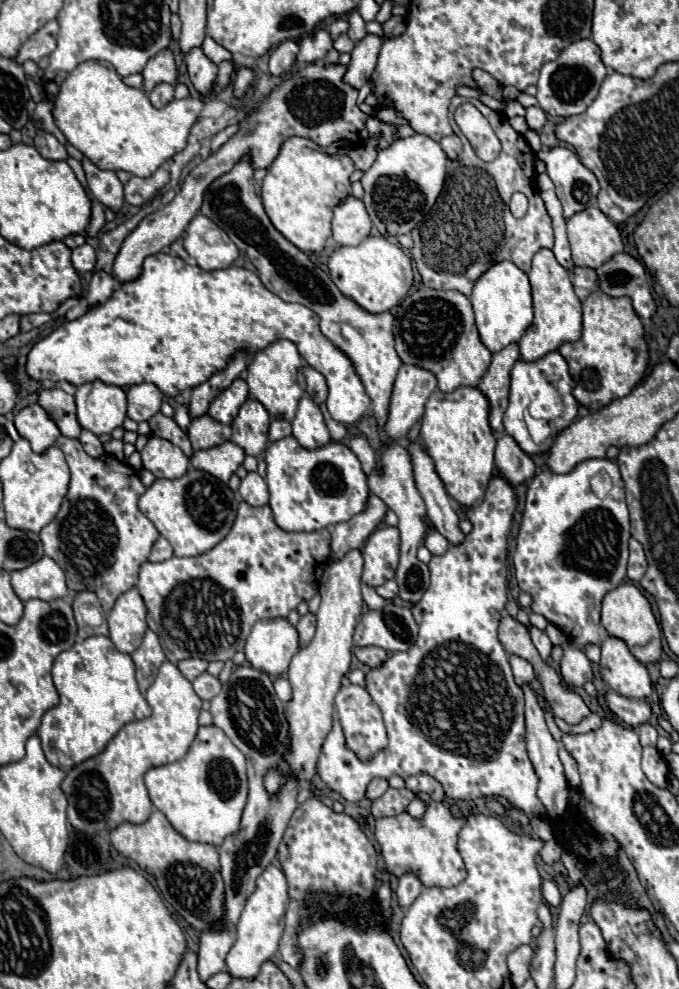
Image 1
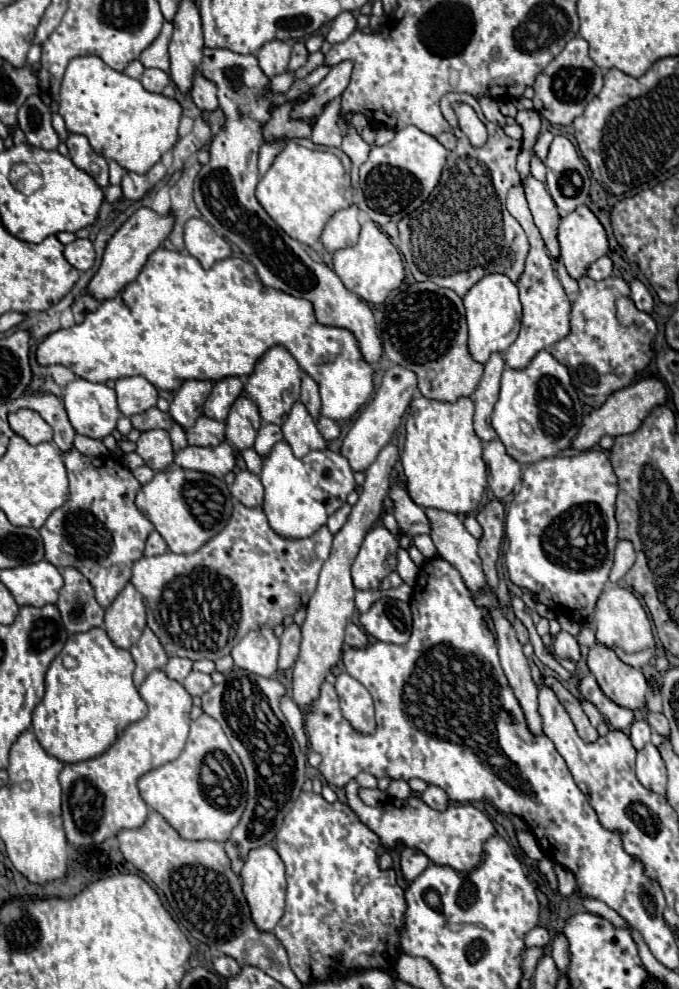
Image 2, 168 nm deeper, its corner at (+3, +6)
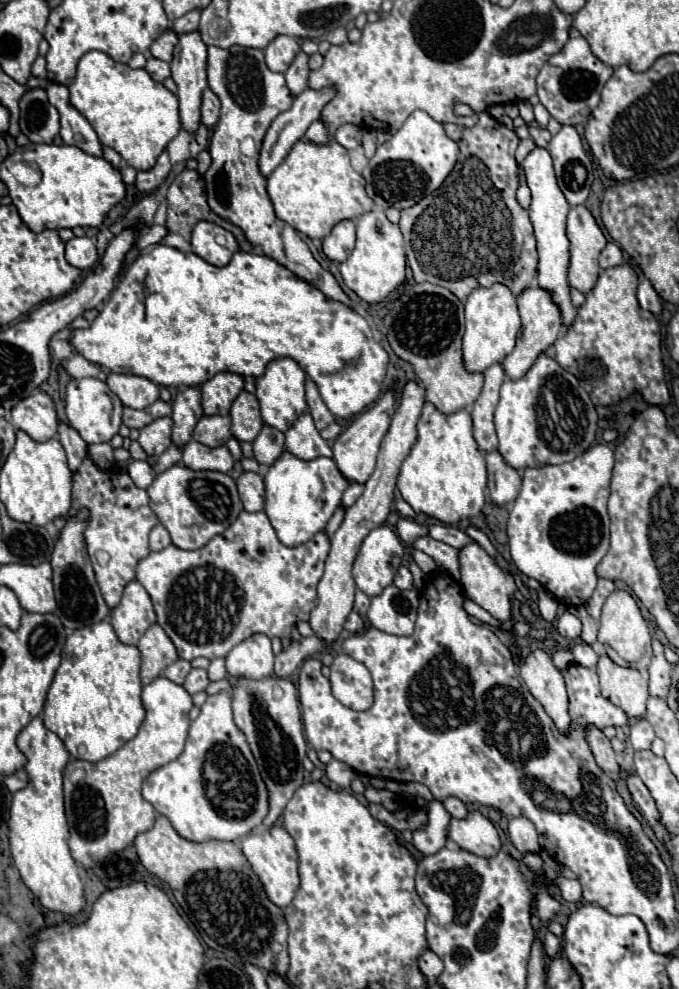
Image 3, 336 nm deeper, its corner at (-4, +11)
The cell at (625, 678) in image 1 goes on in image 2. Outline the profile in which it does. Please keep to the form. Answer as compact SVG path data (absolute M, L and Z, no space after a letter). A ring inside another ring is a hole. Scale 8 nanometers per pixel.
M595 644L589 650L587 666L603 694L615 704L629 710L639 710L645 704L645 694L649 690L647 678L641 670L623 664L611 648Z

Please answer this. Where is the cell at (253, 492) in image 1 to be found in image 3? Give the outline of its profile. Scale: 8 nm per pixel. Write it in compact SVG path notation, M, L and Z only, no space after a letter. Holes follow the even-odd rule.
M244 471L236 479L236 485L238 485L238 493L240 493L240 499L242 499L246 511L262 511L264 509L264 491L266 489L264 489L264 481L258 473Z

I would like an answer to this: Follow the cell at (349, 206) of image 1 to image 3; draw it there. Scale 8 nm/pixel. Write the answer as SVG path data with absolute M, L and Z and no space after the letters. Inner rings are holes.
M344 219L332 227L332 233L324 239L324 253L328 259L340 263L344 261L356 243L356 221Z

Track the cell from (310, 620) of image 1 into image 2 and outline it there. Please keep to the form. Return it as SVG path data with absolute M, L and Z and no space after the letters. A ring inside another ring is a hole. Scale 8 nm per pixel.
M291 624L285 628L285 632L279 638L279 668L289 670L293 668L297 656L299 656L299 644L301 644L301 628L297 624Z

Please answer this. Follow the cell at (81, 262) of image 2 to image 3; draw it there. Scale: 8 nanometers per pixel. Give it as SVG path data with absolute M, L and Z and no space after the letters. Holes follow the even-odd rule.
M74 237L66 243L66 261L78 269L90 269L98 261L96 245L90 237Z

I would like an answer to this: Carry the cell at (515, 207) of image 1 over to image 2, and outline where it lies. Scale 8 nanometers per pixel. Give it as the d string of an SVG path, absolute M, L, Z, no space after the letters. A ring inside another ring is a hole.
M523 150L519 153L516 169L521 182L517 186L513 186L507 194L507 210L523 226L523 230L529 238L529 244L531 244L531 250L529 250L529 256L527 256L527 262L525 262L525 272L517 282L519 300L521 300L521 306L523 306L521 332L519 332L517 340L509 346L509 350L505 352L505 364L509 368L515 368L515 370L525 368L537 352L541 352L541 350L553 346L557 340L565 338L569 334L569 314L571 314L571 304L567 300L567 294L563 292L561 282L557 280L557 274L553 272L553 262L547 256L541 234L537 232L537 226L533 224L533 216L529 212L529 206L527 206L527 200L525 194L523 194L523 180L530 175L530 162L530 151Z

